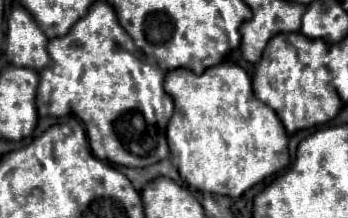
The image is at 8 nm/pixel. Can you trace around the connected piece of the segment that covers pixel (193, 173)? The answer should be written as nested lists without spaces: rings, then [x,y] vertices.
[[[218,64],[200,76],[190,74],[190,70],[170,70],[166,74],[164,90],[174,98],[174,114],[166,132],[170,144],[170,160],[190,188],[238,198],[254,184],[290,166],[288,134],[274,110],[270,110],[270,106],[254,96],[252,82],[240,66]]]

